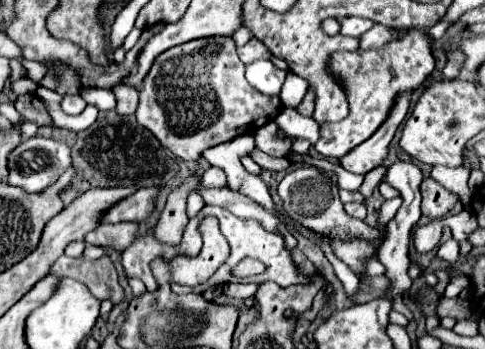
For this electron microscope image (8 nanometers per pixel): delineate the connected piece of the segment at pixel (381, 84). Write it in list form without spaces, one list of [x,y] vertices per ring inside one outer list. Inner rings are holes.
[[[410,31],[408,35],[392,41],[386,45],[386,49],[357,51],[338,51],[332,55],[332,71],[342,79],[348,103],[350,103],[350,115],[338,123],[326,123],[320,125],[320,141],[314,145],[316,151],[330,159],[340,159],[348,151],[352,151],[356,145],[366,141],[386,119],[386,113],[390,111],[390,105],[394,103],[394,97],[402,91],[412,91],[432,73],[434,69],[434,57],[430,53],[430,37],[422,31]]]

